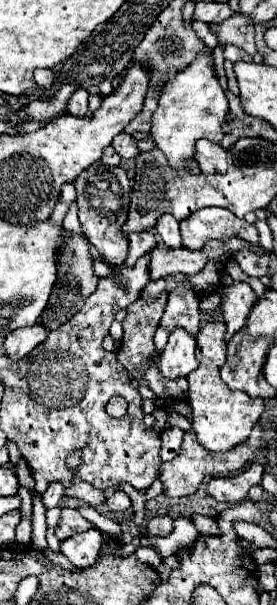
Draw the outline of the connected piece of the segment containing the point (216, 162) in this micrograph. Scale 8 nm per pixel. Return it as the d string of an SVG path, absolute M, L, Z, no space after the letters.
M200 139L196 141L194 155L202 173L226 173L226 151L218 143Z

